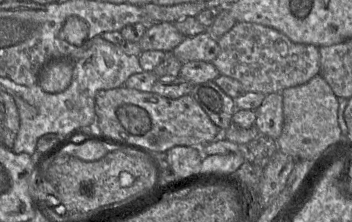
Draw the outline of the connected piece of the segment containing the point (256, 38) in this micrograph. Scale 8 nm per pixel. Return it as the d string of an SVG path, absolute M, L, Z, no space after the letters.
M236 22L231 30L218 40L220 52L212 61L220 74L238 80L245 92L261 92L265 95L282 92L286 88L302 85L320 72L319 48L312 44L296 43L280 31L251 22Z

